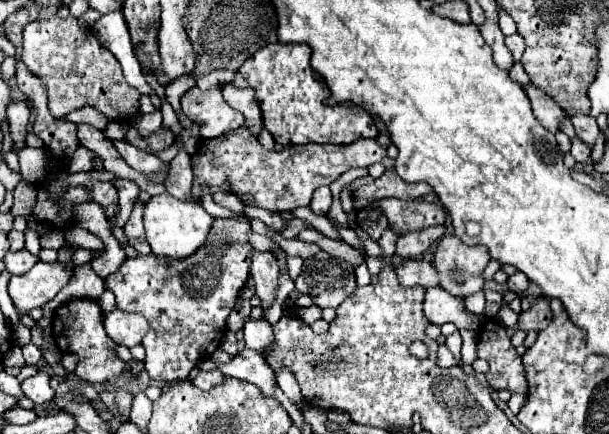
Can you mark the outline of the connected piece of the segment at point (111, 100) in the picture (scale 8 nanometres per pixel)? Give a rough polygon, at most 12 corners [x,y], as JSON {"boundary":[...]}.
{"boundary":[[74,16],[28,24],[22,62],[62,118],[140,112],[114,54]]}

